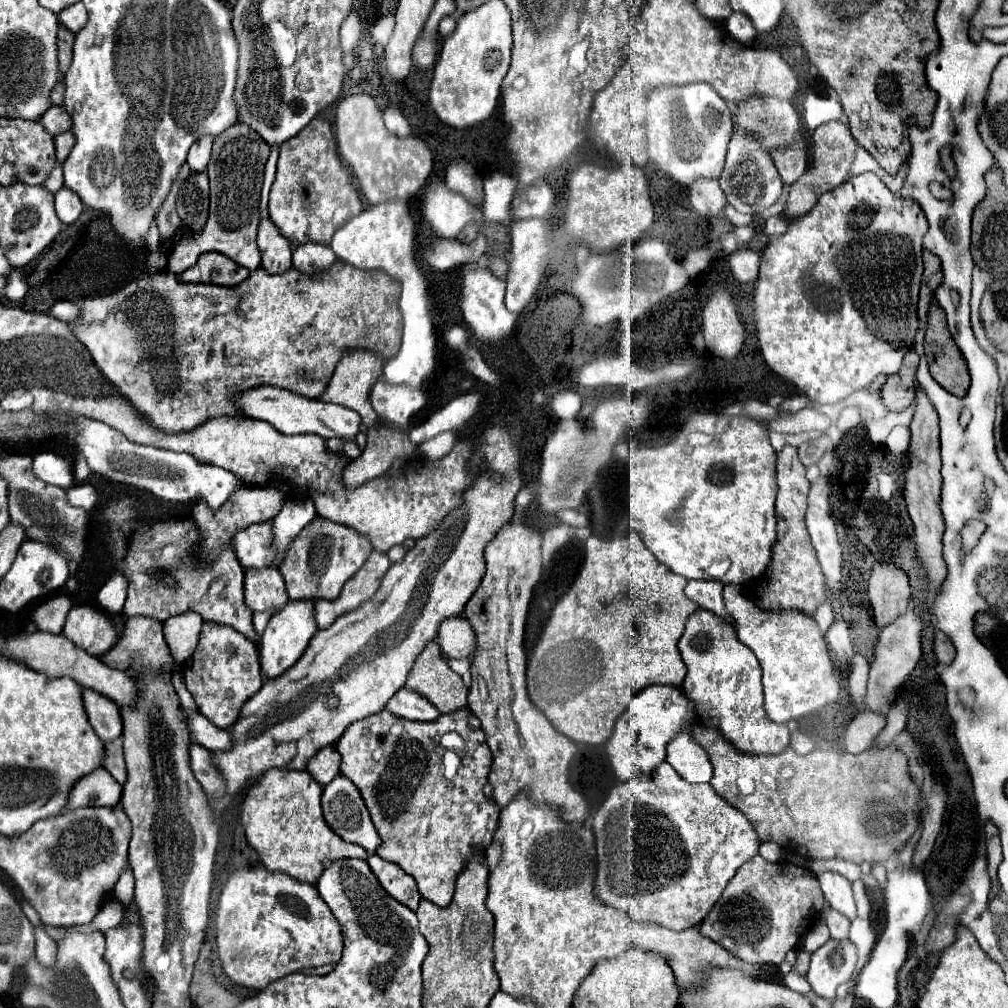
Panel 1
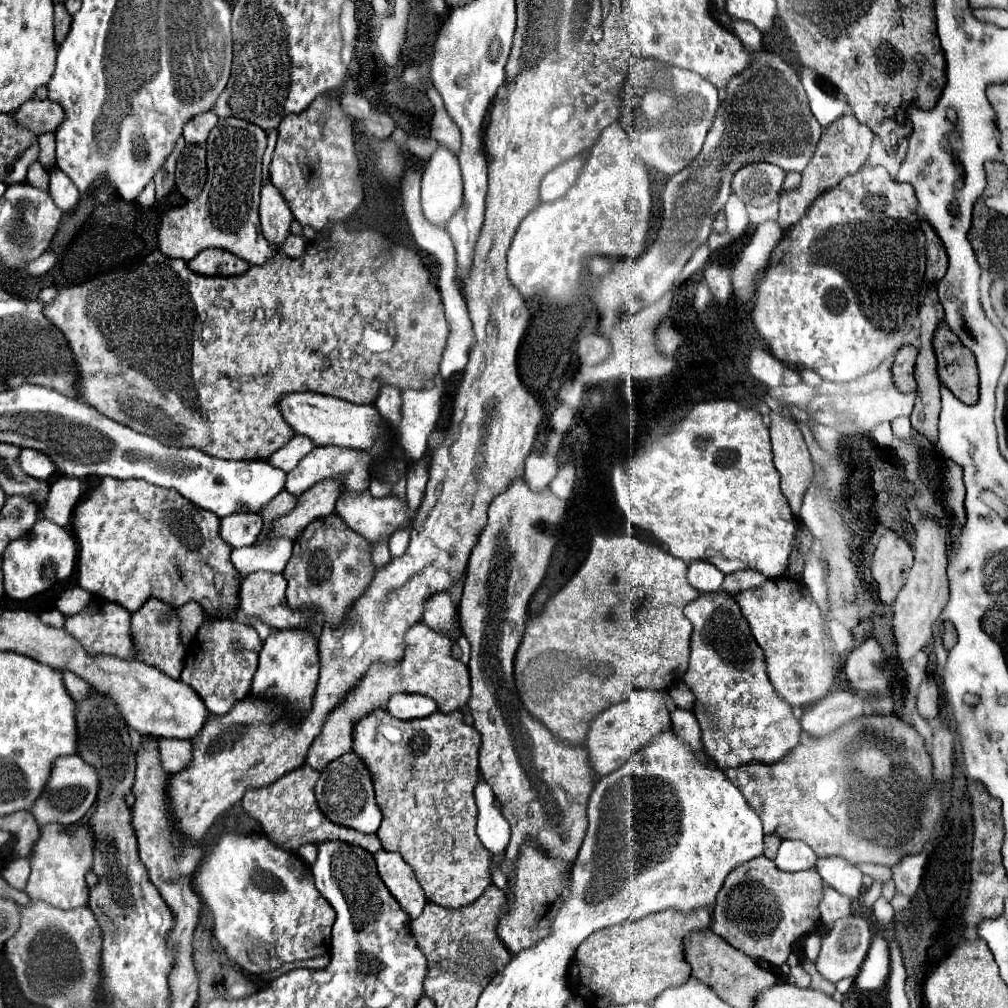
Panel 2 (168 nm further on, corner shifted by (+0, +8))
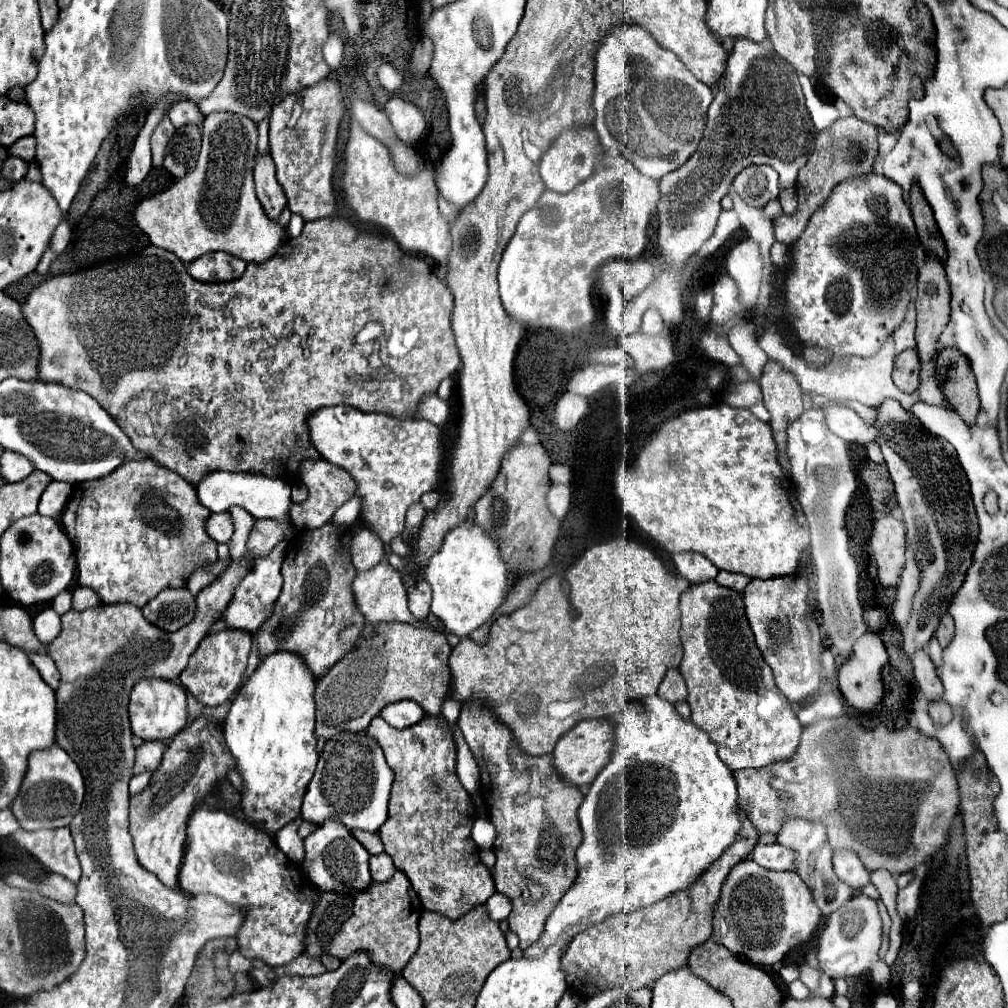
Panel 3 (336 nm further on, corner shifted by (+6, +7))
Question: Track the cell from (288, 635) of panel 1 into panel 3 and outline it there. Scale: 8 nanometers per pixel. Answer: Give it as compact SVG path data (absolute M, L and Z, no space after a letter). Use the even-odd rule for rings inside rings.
M271 655L271 659L263 659L263 663L259 663L259 667L255 669L255 673L251 675L251 679L241 687L237 699L231 703L231 709L223 721L223 741L225 741L225 747L227 751L231 753L231 757L235 759L235 767L243 779L243 791L241 791L241 809L243 809L243 815L253 821L255 825L259 825L259 829L263 829L267 835L275 837L275 833L285 827L287 823L291 823L293 819L297 819L299 811L301 811L301 801L303 801L303 795L307 791L307 785L315 773L315 767L317 767L317 735L315 735L315 685L317 681L311 679L311 675L307 675L307 667L303 667L303 663L299 663L299 659L295 659L295 655Z

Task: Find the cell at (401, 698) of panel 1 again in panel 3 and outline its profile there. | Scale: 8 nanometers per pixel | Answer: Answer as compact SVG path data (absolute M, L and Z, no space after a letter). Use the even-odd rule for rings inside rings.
M397 701L387 707L383 707L381 717L395 729L405 729L415 723L419 723L425 717L425 711L419 707L419 703L413 701Z

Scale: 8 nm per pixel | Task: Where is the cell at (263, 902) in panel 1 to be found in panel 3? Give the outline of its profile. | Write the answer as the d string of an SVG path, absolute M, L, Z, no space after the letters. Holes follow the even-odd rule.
M205 803L197 805L187 823L187 847L179 875L179 885L189 895L213 893L229 903L235 903L235 907L251 907L251 915L247 915L247 923L243 923L243 929L239 929L237 935L239 949L245 957L261 959L263 963L277 967L303 953L303 927L307 927L317 893L305 871L291 861L269 835L263 835L263 831L257 831L253 825L243 823L221 809L213 809Z

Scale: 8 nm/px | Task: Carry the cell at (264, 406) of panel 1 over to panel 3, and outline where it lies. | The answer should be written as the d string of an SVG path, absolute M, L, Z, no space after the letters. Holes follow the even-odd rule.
M337 405L325 407L311 415L309 431L311 441L321 457L351 473L357 483L355 495L361 497L361 521L365 527L375 531L385 545L391 545L391 539L405 531L407 509L413 503L419 503L423 493L435 491L443 483L445 445L441 439L441 429L425 419L395 419L383 413L361 413L359 409Z

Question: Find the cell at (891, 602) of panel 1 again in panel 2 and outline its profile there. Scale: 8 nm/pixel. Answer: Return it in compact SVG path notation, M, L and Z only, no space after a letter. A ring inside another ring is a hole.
M887 530L879 538L871 562L871 572L879 586L879 600L883 604L895 602L901 586L909 576L911 566L913 566L911 546L901 536Z

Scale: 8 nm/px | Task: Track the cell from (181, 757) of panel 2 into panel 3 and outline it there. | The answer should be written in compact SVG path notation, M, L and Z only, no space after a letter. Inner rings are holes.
M145 741L143 745L139 745L135 753L133 775L143 773L143 771L155 771L155 767L159 767L161 763L163 753L165 753L165 747L161 741Z

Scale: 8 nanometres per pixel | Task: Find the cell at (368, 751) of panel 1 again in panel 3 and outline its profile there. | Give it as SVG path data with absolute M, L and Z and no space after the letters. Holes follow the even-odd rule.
M425 715L413 727L395 729L381 717L375 717L367 733L379 741L387 763L391 763L395 771L389 819L379 831L385 853L391 855L395 867L411 879L427 911L441 913L455 921L483 905L495 893L495 887L471 839L477 813L455 771L457 747L447 721L441 715Z

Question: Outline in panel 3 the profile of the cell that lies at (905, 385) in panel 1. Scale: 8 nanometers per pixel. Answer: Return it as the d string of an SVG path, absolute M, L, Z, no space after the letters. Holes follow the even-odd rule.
M905 349L901 355L895 359L895 369L893 369L893 381L895 385L905 391L913 393L919 387L919 355L915 349Z

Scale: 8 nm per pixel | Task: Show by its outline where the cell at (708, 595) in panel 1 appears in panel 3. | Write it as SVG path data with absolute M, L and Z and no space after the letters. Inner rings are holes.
M687 551L687 553L677 553L673 555L673 563L677 571L689 581L689 583L701 583L707 579L715 579L719 569L703 555Z

